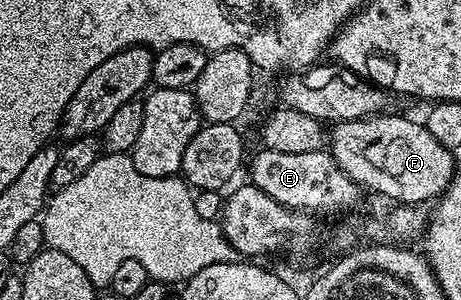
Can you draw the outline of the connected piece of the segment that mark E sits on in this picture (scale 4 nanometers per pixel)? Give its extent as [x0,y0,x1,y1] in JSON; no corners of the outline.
[248,147,360,215]

